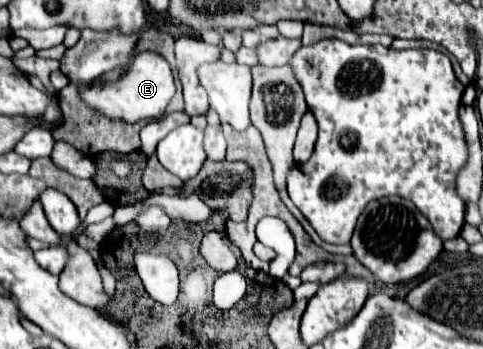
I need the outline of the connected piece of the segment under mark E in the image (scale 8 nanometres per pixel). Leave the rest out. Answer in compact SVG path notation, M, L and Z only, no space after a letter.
M141 52L137 60L133 60L131 68L125 72L125 78L121 76L119 82L113 82L107 86L101 84L99 88L95 88L95 82L87 86L79 84L79 90L91 108L107 114L109 118L137 122L141 118L159 118L165 112L169 100L175 94L175 82L165 58L161 58L155 52Z

